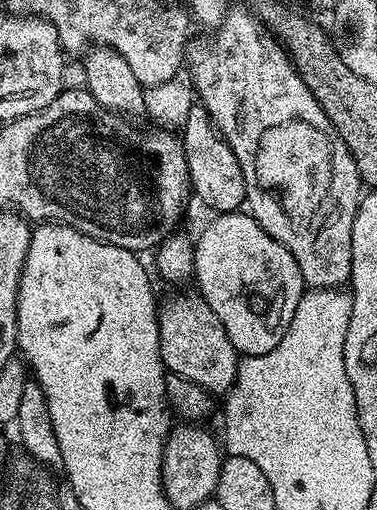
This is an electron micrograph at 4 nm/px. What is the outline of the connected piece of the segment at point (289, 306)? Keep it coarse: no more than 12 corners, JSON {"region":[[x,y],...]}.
{"region":[[250,213],[194,240],[198,294],[240,356],[277,349],[305,284]]}

